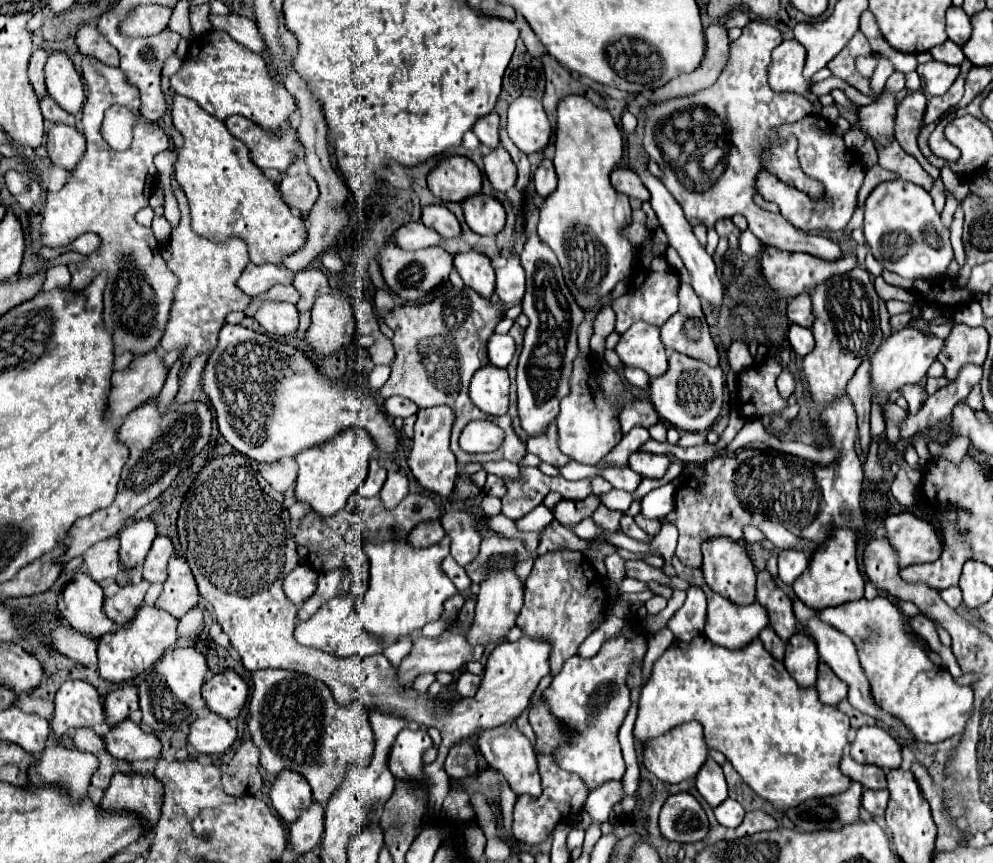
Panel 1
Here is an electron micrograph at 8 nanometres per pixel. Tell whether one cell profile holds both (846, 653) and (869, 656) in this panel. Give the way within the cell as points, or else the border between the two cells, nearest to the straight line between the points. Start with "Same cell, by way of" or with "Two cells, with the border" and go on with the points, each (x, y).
Two cells, with the border (819, 612), (820, 619), (825, 620), (826, 623), (847, 635), (854, 642), (860, 665), (868, 678), (873, 702), (882, 710)

